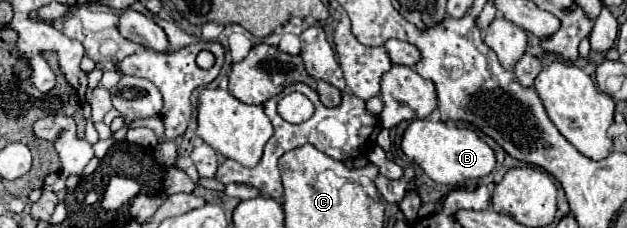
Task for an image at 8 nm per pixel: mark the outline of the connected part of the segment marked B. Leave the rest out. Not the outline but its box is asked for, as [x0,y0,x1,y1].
[401,119,495,185]

